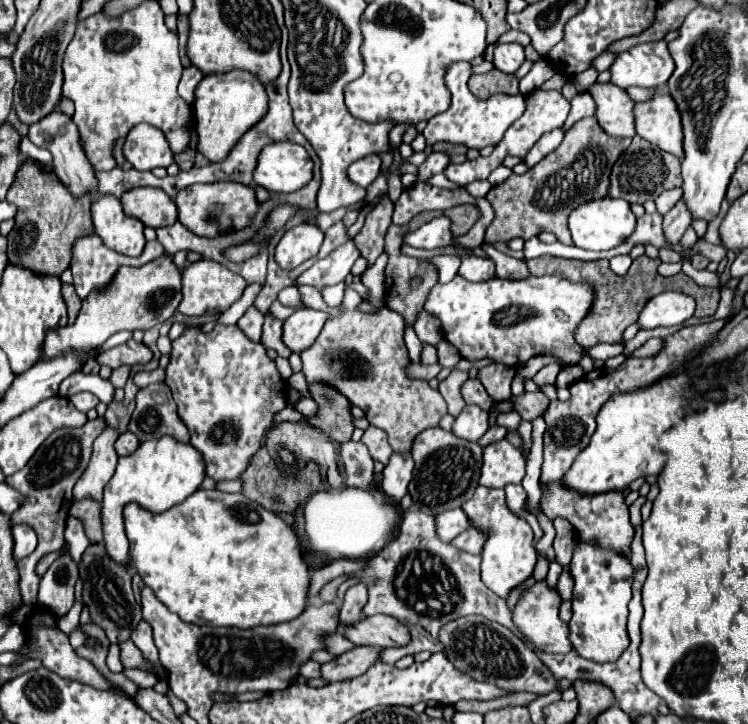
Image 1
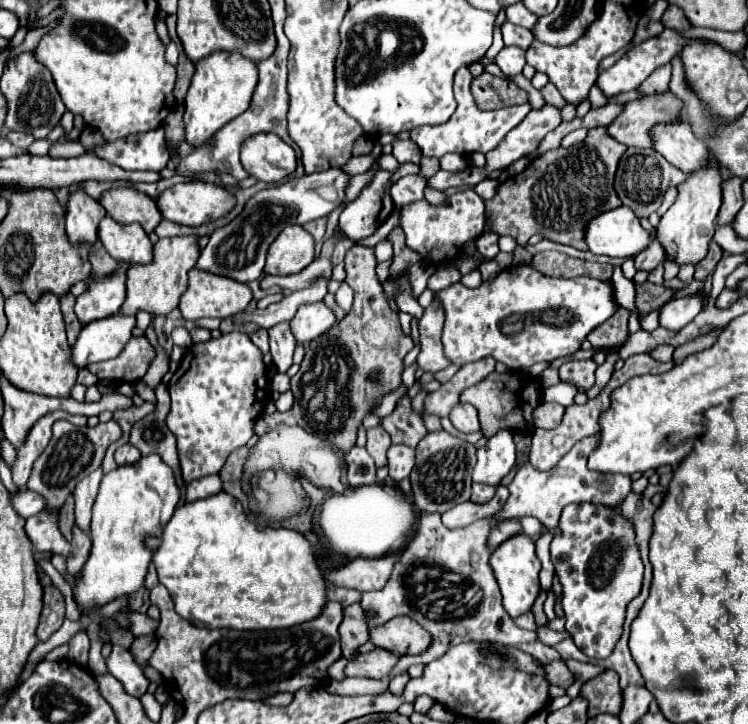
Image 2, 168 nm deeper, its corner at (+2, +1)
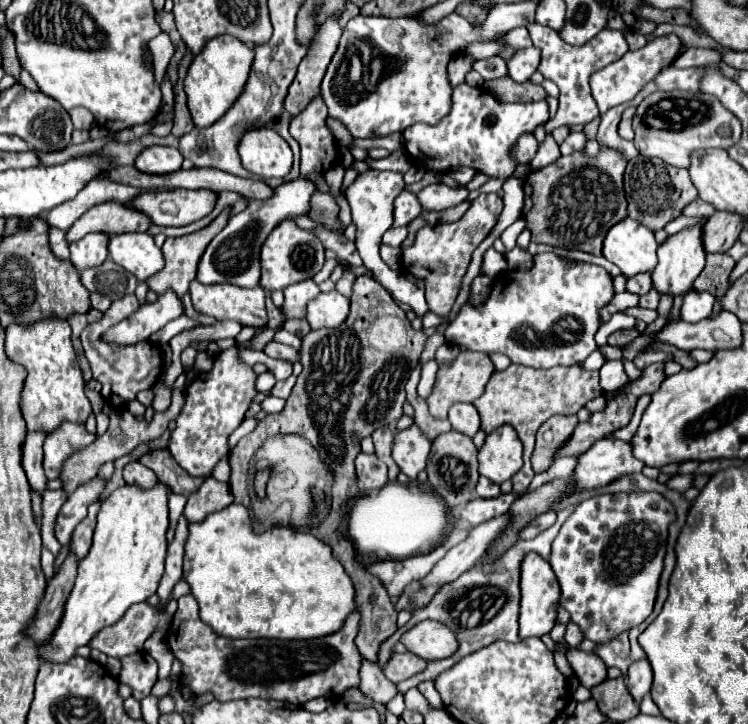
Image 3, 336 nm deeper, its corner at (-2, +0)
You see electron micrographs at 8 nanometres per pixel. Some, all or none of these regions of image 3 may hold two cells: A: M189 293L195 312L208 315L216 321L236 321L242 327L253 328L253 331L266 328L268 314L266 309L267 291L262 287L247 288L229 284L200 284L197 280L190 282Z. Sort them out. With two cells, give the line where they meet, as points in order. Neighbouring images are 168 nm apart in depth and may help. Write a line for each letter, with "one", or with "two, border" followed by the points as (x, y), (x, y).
A: one

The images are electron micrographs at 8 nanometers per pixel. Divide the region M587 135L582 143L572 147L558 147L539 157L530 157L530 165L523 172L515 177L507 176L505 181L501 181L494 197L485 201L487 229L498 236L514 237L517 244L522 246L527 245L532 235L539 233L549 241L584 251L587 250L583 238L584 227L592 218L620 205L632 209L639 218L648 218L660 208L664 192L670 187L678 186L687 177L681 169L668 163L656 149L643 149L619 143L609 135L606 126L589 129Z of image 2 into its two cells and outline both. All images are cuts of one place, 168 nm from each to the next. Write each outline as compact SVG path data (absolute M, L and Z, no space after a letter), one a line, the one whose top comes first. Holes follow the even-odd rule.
M606 126L589 129L587 135L582 143L572 147L565 149L558 147L539 157L530 157L530 165L523 172L515 177L507 176L505 181L501 181L494 197L485 201L485 216L488 216L487 229L498 236L514 237L517 244L522 246L527 245L532 235L539 233L549 241L569 245L579 251L587 250L583 238L584 227L591 222L592 218L621 205L613 183L618 162L627 149L624 143L619 143L609 135Z
M627 146L618 162L613 184L621 205L632 209L639 218L648 218L660 208L664 192L670 187L678 186L686 177L681 169L668 163L656 149Z

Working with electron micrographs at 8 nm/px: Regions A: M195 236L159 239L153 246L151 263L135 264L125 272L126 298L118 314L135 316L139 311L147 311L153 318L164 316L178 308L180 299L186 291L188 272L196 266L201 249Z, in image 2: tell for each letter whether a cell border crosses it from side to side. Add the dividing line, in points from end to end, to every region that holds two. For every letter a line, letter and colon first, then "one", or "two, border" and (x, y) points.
A: one

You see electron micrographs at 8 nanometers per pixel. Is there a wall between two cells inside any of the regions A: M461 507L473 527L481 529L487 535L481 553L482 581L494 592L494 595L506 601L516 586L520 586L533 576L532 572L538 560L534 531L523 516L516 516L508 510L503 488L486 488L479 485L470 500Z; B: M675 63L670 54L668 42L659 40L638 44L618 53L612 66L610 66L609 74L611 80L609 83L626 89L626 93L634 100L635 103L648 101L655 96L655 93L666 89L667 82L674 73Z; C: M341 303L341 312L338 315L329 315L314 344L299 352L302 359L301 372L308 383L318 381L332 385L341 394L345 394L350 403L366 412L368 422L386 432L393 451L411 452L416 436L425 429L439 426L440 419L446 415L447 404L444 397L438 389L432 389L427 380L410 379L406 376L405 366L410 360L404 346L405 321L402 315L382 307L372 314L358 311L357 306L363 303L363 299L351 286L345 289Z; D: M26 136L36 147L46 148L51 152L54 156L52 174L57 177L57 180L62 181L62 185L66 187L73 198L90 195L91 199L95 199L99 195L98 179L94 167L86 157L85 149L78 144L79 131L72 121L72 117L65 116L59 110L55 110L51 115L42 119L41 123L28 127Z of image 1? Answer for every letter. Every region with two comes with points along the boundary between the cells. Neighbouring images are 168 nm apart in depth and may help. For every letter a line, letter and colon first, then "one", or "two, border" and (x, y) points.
A: one
B: two, border (626, 89), (629, 86), (640, 86), (655, 88), (658, 91)
C: one
D: one

